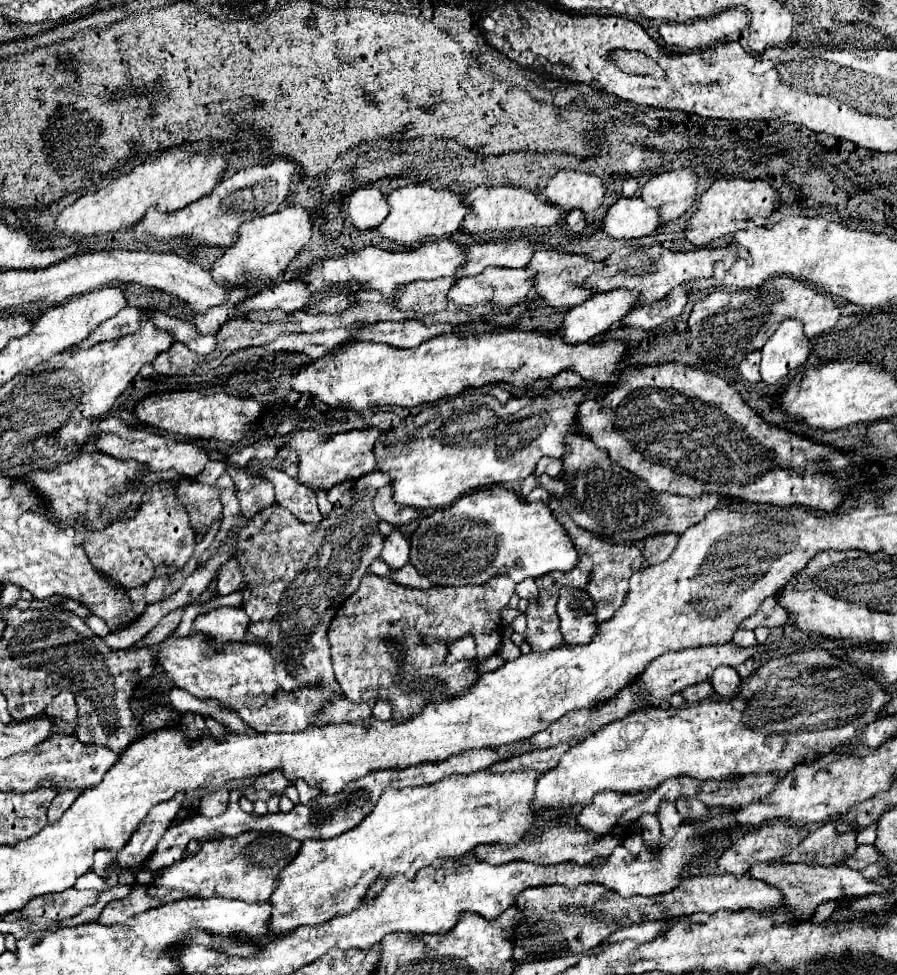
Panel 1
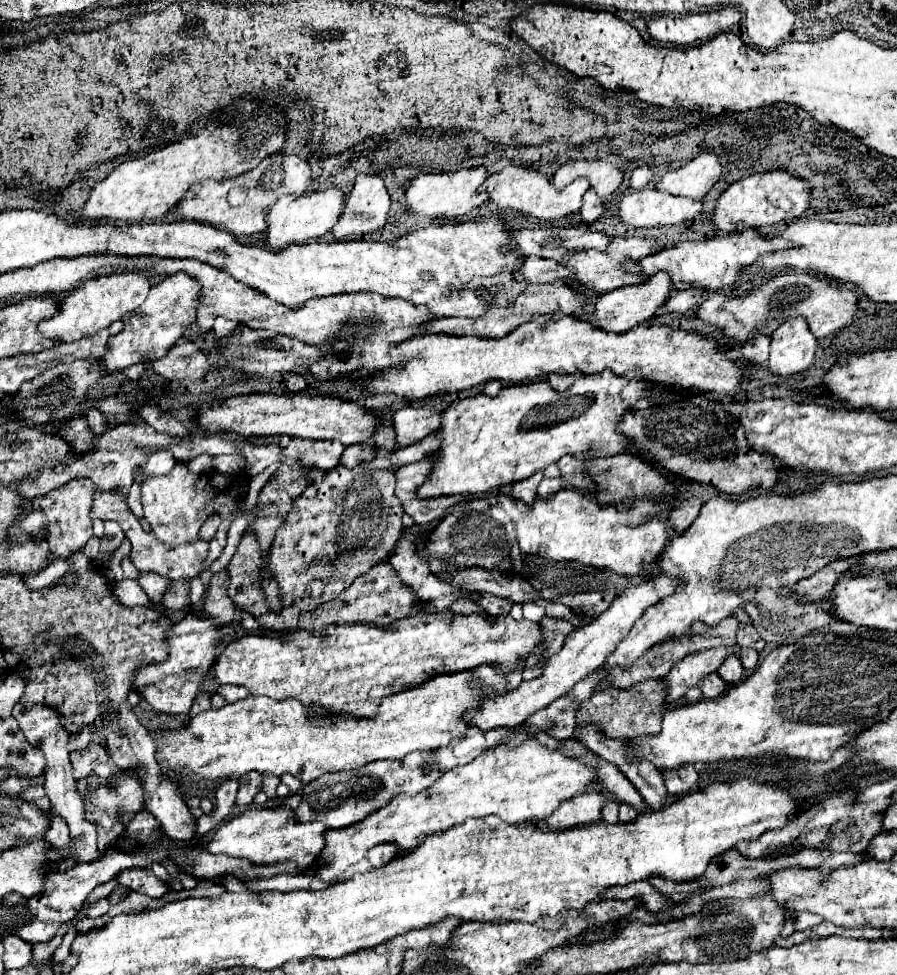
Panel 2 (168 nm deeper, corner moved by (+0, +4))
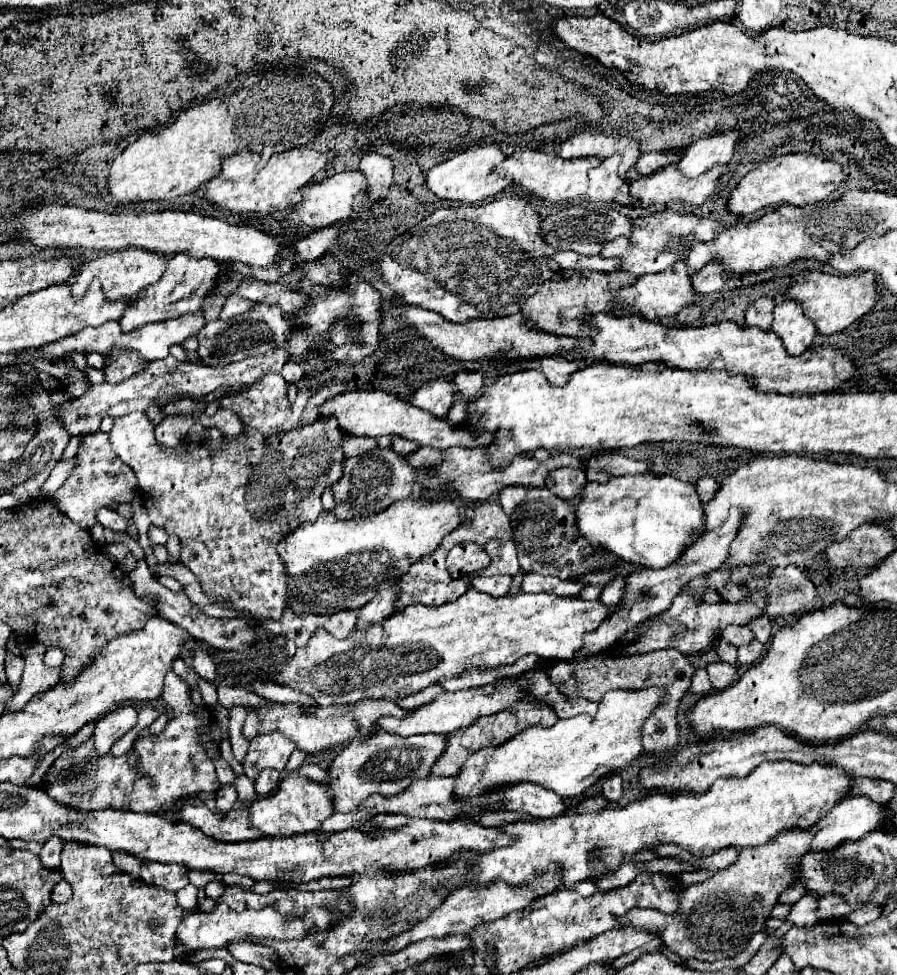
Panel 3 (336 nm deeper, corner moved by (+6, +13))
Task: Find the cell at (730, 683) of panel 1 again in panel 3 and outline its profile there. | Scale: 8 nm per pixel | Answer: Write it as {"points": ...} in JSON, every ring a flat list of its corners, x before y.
{"points":[[721,641,715,651,717,651,717,655,719,655,719,661,729,663,729,665,737,665,737,647,733,647,731,643]]}

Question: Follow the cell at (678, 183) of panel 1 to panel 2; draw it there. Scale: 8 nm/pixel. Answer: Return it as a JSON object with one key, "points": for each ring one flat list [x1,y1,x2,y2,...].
{"points":[[699,154,679,170,667,172,655,188,671,192,675,196,687,196,693,200,701,200,711,186,715,186,721,178,721,160,715,154]]}

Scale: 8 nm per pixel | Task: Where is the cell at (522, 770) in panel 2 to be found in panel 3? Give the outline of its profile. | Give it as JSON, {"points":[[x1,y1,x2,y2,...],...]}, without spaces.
{"points":[[643,689,643,691,609,691,603,701,599,703,599,709,593,717,589,715,577,715,571,719,559,719,553,727,527,727,519,735,511,737,503,745,497,747,485,747,475,751,461,767,461,771,455,777,455,801,465,805,479,805,493,811,501,809,501,791,505,787,513,787,517,783,535,783,545,789,555,791,561,797,577,797,585,793,591,785,595,785,601,777,607,777,611,773,617,773,625,765,629,765,635,757,643,755,641,747,641,735,639,729,643,721,651,715,651,711,661,701,661,693,657,689]]}

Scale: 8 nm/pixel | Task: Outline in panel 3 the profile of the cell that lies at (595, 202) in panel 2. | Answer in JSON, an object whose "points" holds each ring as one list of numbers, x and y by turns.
{"points":[[613,155,605,161,601,161,599,167,595,167,593,171,589,171,589,199,601,199,601,201,613,201,613,203,621,203,621,205,629,205,629,185,625,183,623,177,617,175,617,167,619,167,621,157]]}

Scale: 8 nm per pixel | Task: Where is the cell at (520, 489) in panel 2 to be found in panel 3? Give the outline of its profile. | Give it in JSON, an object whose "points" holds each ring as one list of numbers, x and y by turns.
{"points":[[507,487,507,489,499,491,499,503,501,503,503,511,511,517,511,513,525,499,525,495,527,495,527,487]]}

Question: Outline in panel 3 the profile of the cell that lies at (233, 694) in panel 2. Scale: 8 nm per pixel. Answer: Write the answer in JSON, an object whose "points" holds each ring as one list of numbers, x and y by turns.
{"points":[[253,683,251,689,263,697,263,699,273,699,273,701,301,701,301,703,311,703,311,705,317,705,309,695,305,693,297,693,293,691,291,687,283,687,283,685,277,685,277,683]]}

